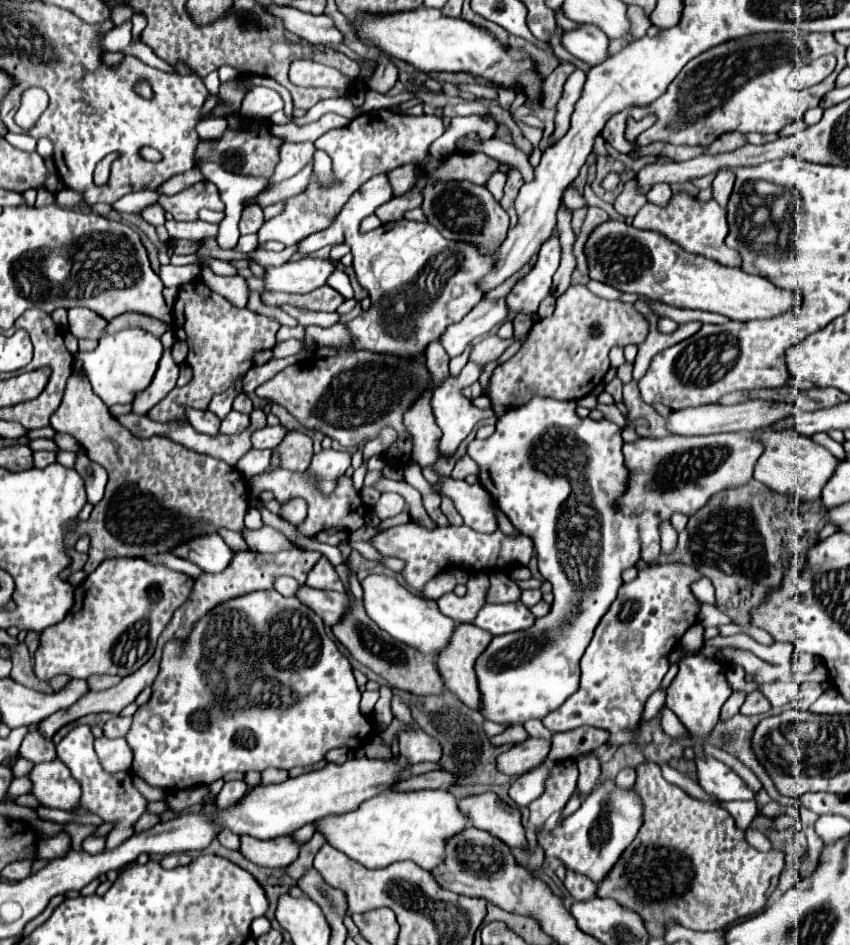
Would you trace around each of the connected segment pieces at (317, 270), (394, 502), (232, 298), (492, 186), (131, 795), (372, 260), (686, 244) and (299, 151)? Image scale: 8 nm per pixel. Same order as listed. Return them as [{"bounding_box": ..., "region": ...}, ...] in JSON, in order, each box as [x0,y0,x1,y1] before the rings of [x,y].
[{"bounding_box":[263,258,335,294],"region":[[[301,258],[285,262],[281,266],[265,266],[263,284],[267,292],[287,292],[287,294],[307,294],[325,284],[327,276],[335,270],[329,260],[321,258]]]},{"bounding_box":[373,494,405,520],"region":[[[381,494],[381,498],[379,498],[379,502],[375,504],[375,508],[373,508],[373,512],[381,518],[381,520],[385,520],[385,518],[391,518],[391,516],[397,516],[399,512],[403,512],[403,508],[405,508],[405,500],[399,496],[399,494]]]},{"bounding_box":[201,268,249,308],"region":[[[203,268],[201,280],[213,292],[219,292],[221,296],[225,296],[231,304],[235,304],[239,308],[243,308],[247,304],[249,288],[245,284],[245,278],[241,278],[241,276],[215,276],[209,268]]]},{"bounding_box":[487,172,507,200],"region":[[[495,172],[495,176],[491,176],[491,180],[487,180],[487,190],[491,190],[491,194],[495,196],[495,200],[501,200],[503,196],[503,186],[505,186],[507,176],[503,172]]]},{"bounding_box":[57,726,147,848],"region":[[[77,726],[73,728],[59,744],[57,744],[57,758],[71,770],[71,776],[81,786],[81,798],[75,810],[89,810],[97,814],[103,822],[111,822],[113,828],[105,836],[107,848],[115,848],[125,838],[133,834],[135,822],[147,812],[147,798],[135,788],[133,774],[131,772],[105,772],[95,750],[93,750],[93,734],[89,726]]]},{"bounding_box":[299,176,495,356],"region":[[[387,176],[371,178],[347,200],[329,228],[299,242],[299,254],[305,256],[324,246],[343,242],[351,246],[357,282],[371,298],[371,308],[361,318],[347,324],[355,336],[355,346],[373,352],[411,356],[423,354],[429,342],[437,340],[449,324],[459,322],[483,298],[479,282],[491,272],[495,260],[493,256],[483,256],[471,242],[443,238],[431,224],[407,230],[361,232],[361,220],[375,214],[391,196],[393,190]]]},{"bounding_box":[633,192,741,266],"region":[[[679,192],[673,196],[673,200],[669,202],[667,208],[657,208],[655,204],[649,202],[633,218],[633,228],[655,230],[655,232],[667,236],[667,240],[671,240],[673,244],[677,244],[685,252],[717,260],[723,266],[741,266],[739,252],[725,246],[725,236],[729,232],[727,210],[721,208],[719,204],[715,204],[715,200],[699,204],[695,198]]]},{"bounding_box":[271,142,315,186],"region":[[[299,142],[299,144],[281,144],[281,162],[275,168],[275,174],[271,178],[271,186],[295,176],[315,154],[313,142]]]}]

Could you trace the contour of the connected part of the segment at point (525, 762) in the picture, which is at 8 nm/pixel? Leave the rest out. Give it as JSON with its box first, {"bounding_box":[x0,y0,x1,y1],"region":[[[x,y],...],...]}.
{"bounding_box":[497,738,551,776],"region":[[[527,738],[525,742],[515,744],[509,752],[497,756],[497,770],[507,776],[521,776],[543,764],[549,750],[551,750],[549,740]]]}

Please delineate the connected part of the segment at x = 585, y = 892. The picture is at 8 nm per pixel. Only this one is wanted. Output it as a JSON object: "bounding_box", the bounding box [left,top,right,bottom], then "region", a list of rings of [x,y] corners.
{"bounding_box":[565,870,597,900],"region":[[[567,870],[565,886],[575,896],[575,900],[589,900],[597,892],[597,884],[593,880],[587,880],[587,876],[579,876],[579,872],[571,870]]]}

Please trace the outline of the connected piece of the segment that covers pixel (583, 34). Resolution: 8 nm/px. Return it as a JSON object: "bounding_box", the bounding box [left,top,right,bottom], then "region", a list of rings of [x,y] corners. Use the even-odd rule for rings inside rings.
{"bounding_box":[561,24,611,66],"region":[[[583,24],[577,30],[563,32],[561,42],[573,56],[587,62],[589,66],[599,66],[611,56],[609,38],[597,26],[591,24]]]}

